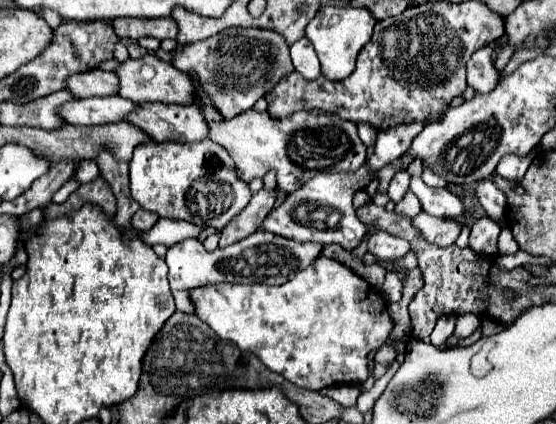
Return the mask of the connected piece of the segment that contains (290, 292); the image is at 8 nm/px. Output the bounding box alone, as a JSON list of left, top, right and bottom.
[190,257,406,391]

